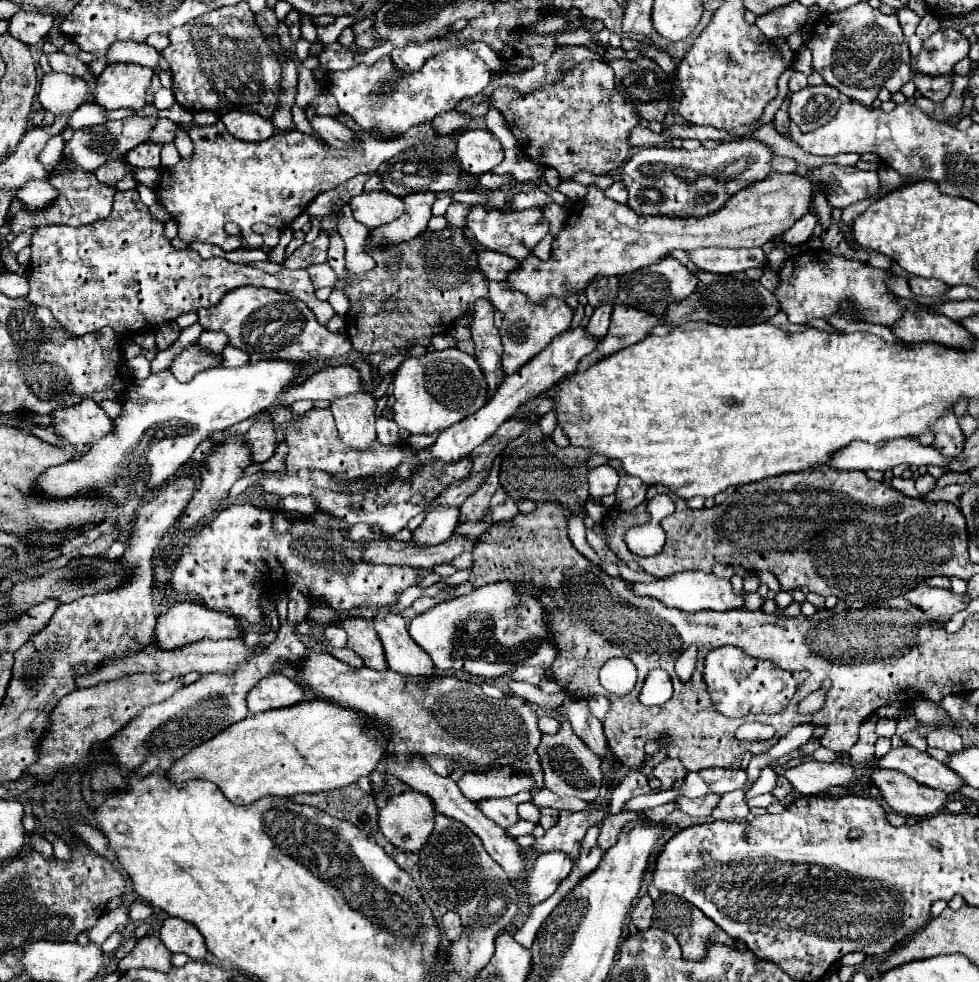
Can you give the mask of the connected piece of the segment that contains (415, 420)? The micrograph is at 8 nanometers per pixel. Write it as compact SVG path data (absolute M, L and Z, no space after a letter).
M448 348L448 350L428 350L424 356L406 356L400 368L394 374L394 422L398 428L408 430L410 434L432 434L436 430L444 430L462 418L478 412L488 398L488 388L484 382L484 374L480 366L476 364L476 358L470 354L458 350L458 348Z

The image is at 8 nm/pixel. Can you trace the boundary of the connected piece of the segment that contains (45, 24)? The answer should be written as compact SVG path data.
M16 12L10 18L8 34L12 34L14 38L22 40L28 46L32 46L32 44L38 44L40 40L44 40L48 36L52 24L54 24L54 16L52 14Z

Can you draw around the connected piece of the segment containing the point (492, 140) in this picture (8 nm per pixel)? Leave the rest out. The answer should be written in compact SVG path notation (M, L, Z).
M466 130L458 138L456 158L468 174L484 174L504 160L504 150L490 130Z

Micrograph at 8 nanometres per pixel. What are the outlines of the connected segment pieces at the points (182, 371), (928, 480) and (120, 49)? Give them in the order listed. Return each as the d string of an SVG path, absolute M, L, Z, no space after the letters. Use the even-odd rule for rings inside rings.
M198 344L192 348L186 348L170 366L170 370L176 374L176 378L180 382L190 382L194 378L194 374L198 374L200 370L212 368L220 364L220 356L208 356L204 352L200 352Z
M928 472L922 474L922 476L916 480L916 490L918 490L920 494L926 494L926 492L930 492L930 490L934 490L934 488L936 488L936 478L930 476Z
M114 42L106 54L106 60L108 60L108 64L132 62L132 64L156 68L158 56L160 56L160 52L146 46L144 42Z

